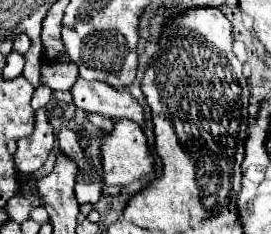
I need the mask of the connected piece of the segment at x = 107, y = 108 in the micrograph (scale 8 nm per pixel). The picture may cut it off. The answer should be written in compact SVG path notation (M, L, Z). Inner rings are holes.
M79 77L71 87L71 95L75 107L81 111L125 117L141 127L145 125L141 105L127 91L113 91L113 87L107 87L107 83L85 81Z

